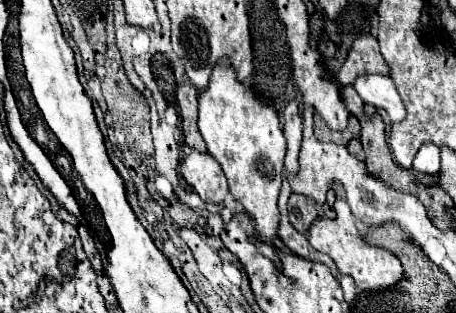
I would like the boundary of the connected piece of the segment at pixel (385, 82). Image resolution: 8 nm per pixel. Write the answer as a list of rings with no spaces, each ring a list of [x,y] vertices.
[[[359,75],[353,83],[361,99],[377,109],[383,109],[393,123],[401,123],[407,115],[405,105],[395,89],[393,79],[385,75]]]

